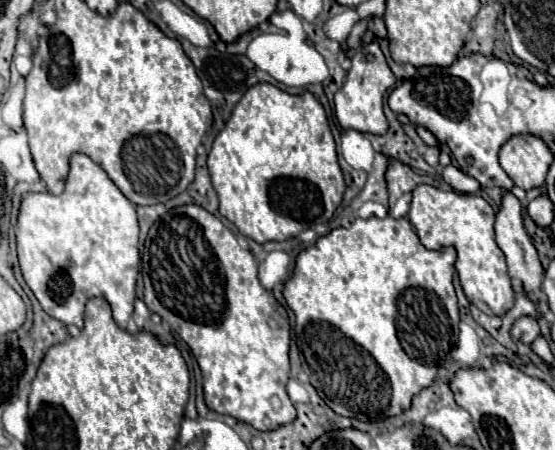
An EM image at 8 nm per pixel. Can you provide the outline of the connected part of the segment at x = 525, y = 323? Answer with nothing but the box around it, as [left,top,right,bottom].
[511,317,539,345]

